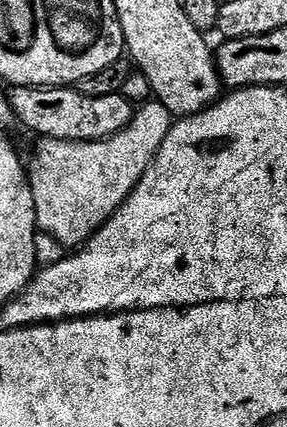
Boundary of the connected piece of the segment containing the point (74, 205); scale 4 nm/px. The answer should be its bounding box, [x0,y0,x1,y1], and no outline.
[27,101,174,249]

